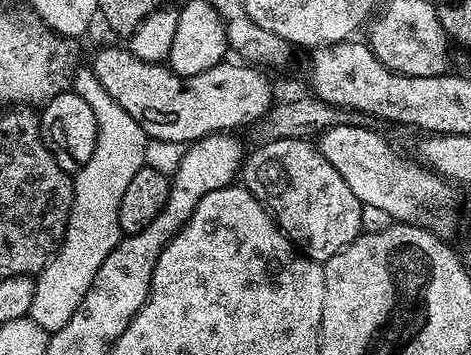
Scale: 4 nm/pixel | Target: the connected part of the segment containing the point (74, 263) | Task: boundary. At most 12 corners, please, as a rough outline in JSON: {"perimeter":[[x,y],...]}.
{"perimeter":[[78,69],[95,112],[65,238],[35,278],[27,317],[46,332],[83,304],[123,235],[119,200],[147,136]]}

